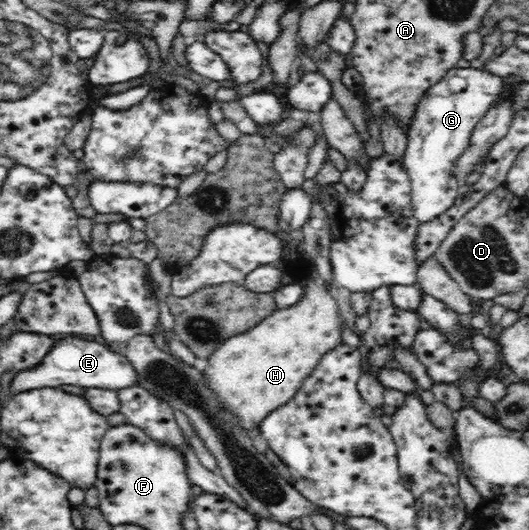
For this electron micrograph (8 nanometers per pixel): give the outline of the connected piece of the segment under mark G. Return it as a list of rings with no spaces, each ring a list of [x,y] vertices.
[[[454,68],[451,69],[435,86],[430,87],[420,98],[412,122],[408,126],[407,148],[402,162],[407,170],[411,180],[411,205],[413,215],[420,223],[433,221],[434,218],[444,214],[446,209],[454,204],[457,197],[458,187],[462,181],[451,174],[451,168],[457,161],[457,158],[464,154],[468,148],[470,136],[472,136],[475,124],[478,124],[490,106],[494,106],[500,100],[502,88],[505,86],[505,79],[491,74],[486,70],[474,68]]]

